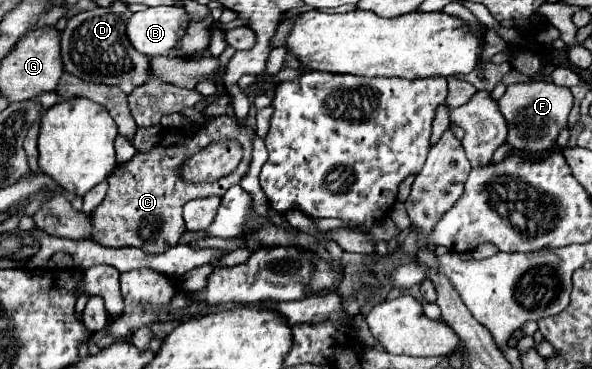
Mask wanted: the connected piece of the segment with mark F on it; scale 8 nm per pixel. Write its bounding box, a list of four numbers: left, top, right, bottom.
[498,81,574,157]

